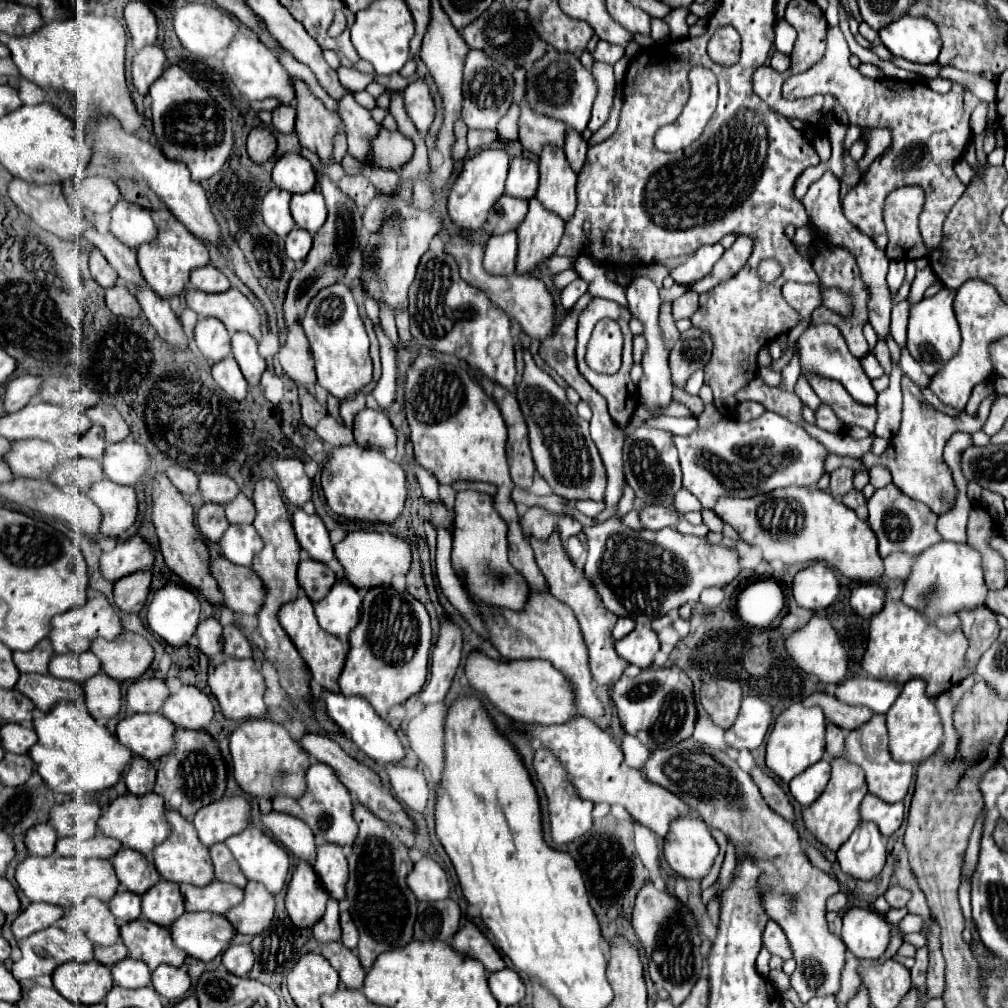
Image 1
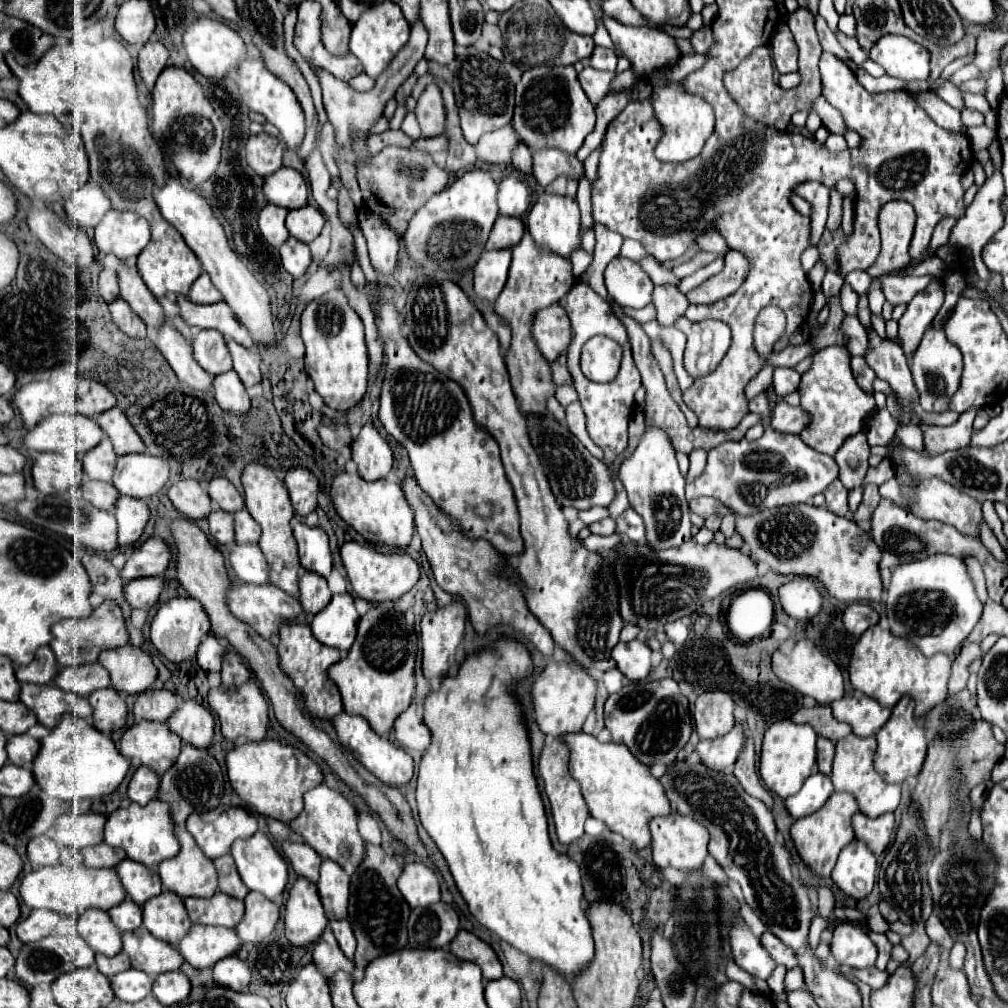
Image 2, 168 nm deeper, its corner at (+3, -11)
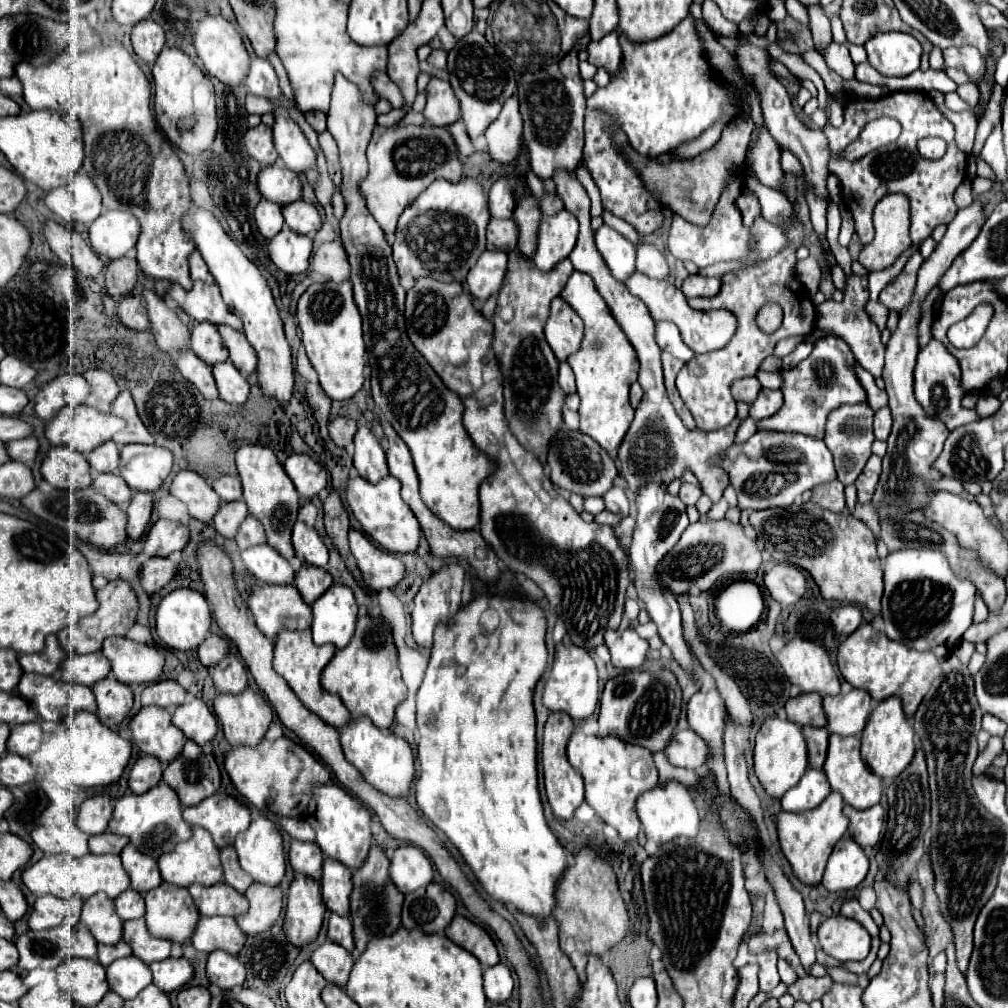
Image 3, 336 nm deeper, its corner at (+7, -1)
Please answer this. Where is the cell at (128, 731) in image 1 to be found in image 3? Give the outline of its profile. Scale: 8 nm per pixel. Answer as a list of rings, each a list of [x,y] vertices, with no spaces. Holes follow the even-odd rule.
[[[143,707],[127,727],[137,747],[157,757],[163,765],[173,761],[187,741],[181,729],[171,723],[171,715],[161,707]]]

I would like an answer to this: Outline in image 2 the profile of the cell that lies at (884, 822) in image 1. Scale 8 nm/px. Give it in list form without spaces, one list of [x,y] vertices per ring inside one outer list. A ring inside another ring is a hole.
[[[857,813],[857,815],[853,815],[851,823],[855,829],[855,837],[859,841],[863,841],[875,855],[879,855],[887,849],[893,827],[895,827],[893,813],[885,813],[885,815],[879,815],[875,819],[871,819],[863,813]]]

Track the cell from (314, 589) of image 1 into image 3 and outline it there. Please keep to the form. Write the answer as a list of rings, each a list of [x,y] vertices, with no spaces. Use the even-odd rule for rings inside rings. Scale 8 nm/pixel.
[[[301,565],[301,569],[295,573],[295,587],[299,589],[301,597],[311,605],[317,597],[321,597],[321,593],[325,593],[329,589],[329,585],[333,583],[333,577],[315,565]]]

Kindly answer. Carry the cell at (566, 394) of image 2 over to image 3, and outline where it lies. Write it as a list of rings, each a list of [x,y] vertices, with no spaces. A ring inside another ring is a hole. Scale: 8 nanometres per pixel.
[[[561,363],[559,365],[559,385],[565,393],[573,393],[575,391],[575,377],[573,377],[573,371],[567,363]]]

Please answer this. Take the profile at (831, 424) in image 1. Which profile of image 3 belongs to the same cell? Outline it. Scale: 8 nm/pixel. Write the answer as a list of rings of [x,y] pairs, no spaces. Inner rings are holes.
[[[761,389],[759,397],[751,403],[749,415],[757,421],[773,417],[773,413],[777,413],[783,405],[783,395],[781,391],[771,391],[771,389]]]

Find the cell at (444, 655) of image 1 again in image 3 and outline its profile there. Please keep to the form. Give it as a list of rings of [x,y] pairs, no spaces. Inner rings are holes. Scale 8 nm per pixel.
[[[447,565],[443,567],[439,573],[431,575],[419,589],[419,593],[415,595],[413,601],[413,611],[411,611],[411,619],[413,619],[413,637],[417,641],[419,647],[423,649],[431,649],[433,647],[433,631],[439,623],[443,625],[453,625],[453,617],[461,607],[461,591],[463,591],[463,577],[465,571],[461,565]]]

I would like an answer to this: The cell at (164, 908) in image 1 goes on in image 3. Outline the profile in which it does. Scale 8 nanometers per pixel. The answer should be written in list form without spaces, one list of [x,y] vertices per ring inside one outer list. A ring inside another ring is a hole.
[[[161,883],[145,895],[147,929],[161,939],[187,943],[199,919],[199,911],[185,887]]]

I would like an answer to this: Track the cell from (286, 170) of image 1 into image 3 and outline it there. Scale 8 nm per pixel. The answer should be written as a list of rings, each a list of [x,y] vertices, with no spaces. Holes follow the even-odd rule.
[[[281,163],[263,167],[257,177],[257,185],[265,199],[275,201],[279,205],[287,205],[291,201],[301,199],[299,175],[285,169],[285,165],[281,165]]]

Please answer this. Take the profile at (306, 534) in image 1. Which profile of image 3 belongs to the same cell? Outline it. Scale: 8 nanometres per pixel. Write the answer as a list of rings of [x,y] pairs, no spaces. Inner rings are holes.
[[[297,521],[293,525],[293,547],[295,547],[295,557],[301,563],[327,567],[327,561],[329,561],[327,547],[319,537],[319,533],[315,531],[315,527],[309,527],[303,521]]]

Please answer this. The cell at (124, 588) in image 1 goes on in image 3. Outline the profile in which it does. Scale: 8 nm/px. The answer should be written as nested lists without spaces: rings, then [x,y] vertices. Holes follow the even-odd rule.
[[[151,557],[141,565],[141,587],[147,595],[159,591],[163,585],[167,585],[177,571],[177,563],[167,557]]]

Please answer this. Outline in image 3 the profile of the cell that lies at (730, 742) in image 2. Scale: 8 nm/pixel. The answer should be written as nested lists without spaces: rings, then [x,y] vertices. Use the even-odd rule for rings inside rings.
[[[691,729],[673,735],[665,753],[669,753],[669,761],[673,765],[695,769],[695,771],[705,769],[707,761],[711,757],[709,745],[705,745],[705,741]]]

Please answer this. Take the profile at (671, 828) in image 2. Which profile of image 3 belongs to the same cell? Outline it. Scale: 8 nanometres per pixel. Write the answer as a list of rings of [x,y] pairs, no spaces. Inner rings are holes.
[[[671,781],[667,785],[657,785],[655,789],[645,791],[637,799],[637,815],[641,819],[647,839],[655,841],[657,845],[665,845],[677,837],[697,837],[701,817],[695,807],[695,801],[691,799],[689,791],[685,791],[685,789],[687,787],[681,785],[679,781]]]

